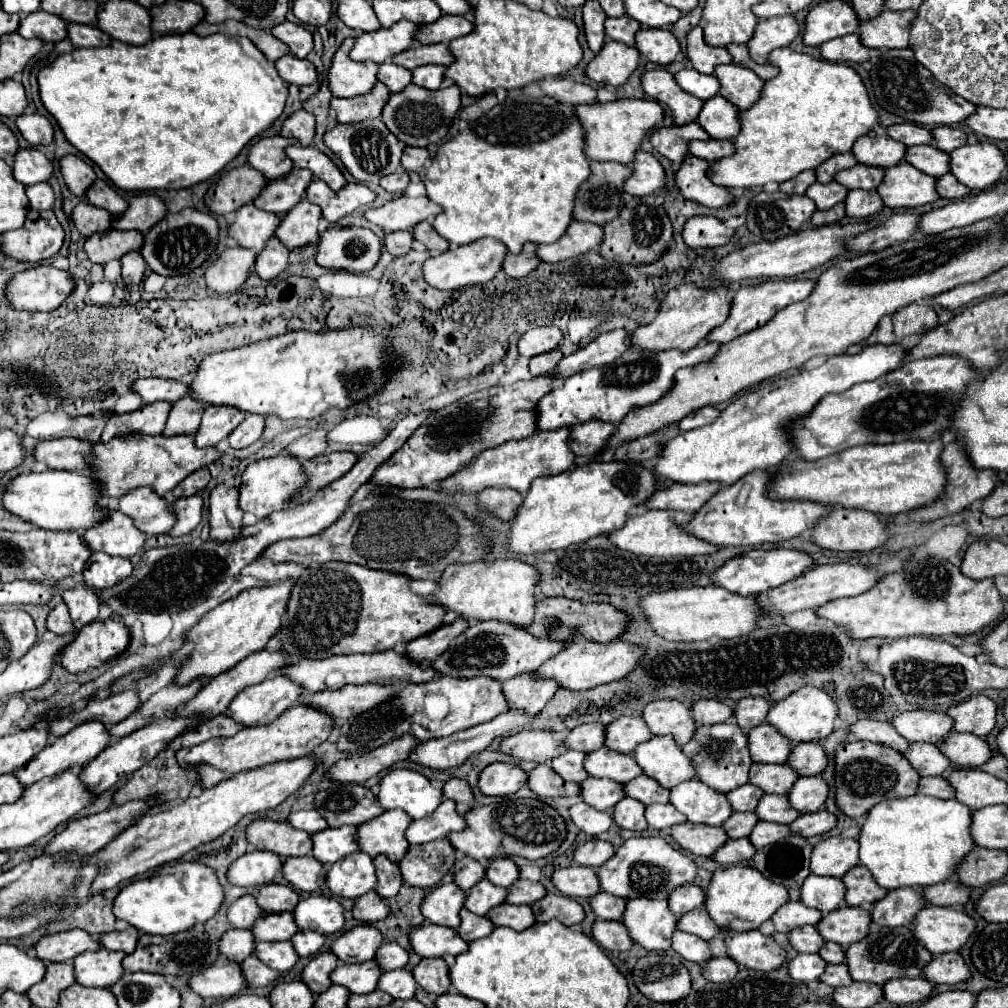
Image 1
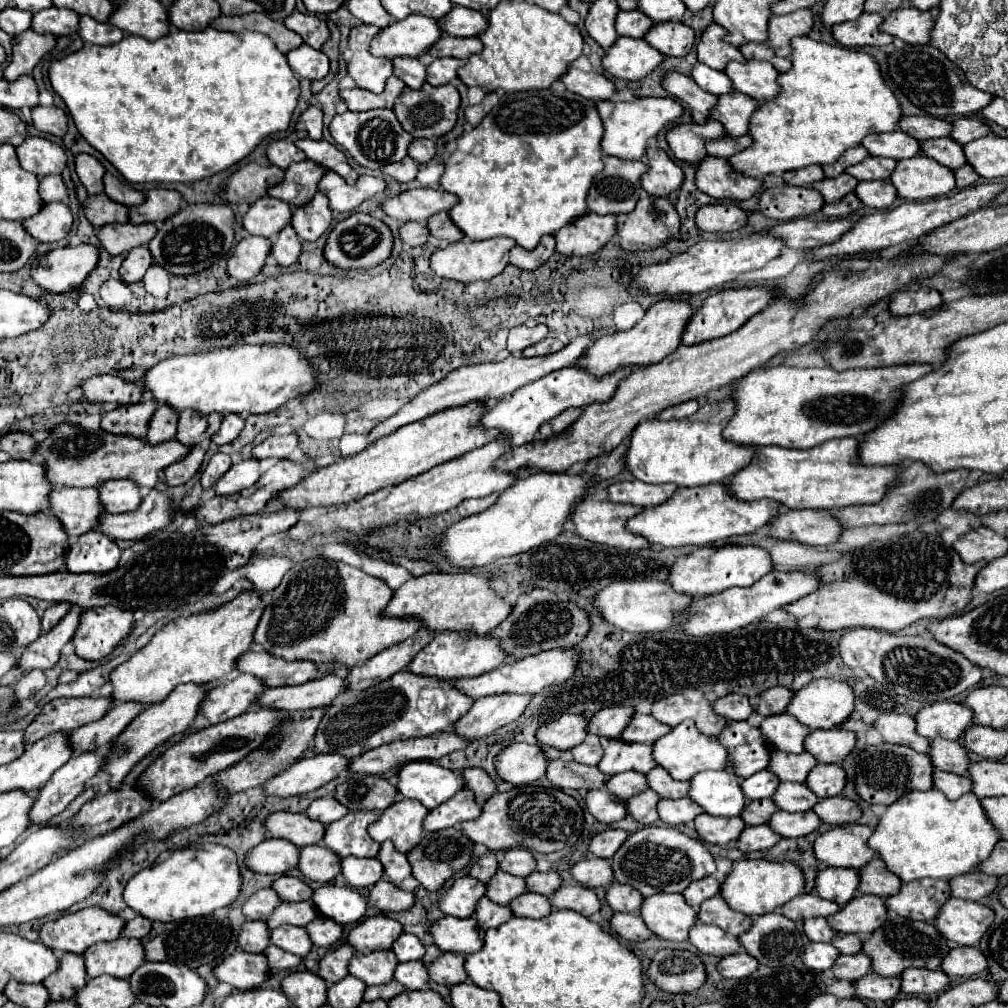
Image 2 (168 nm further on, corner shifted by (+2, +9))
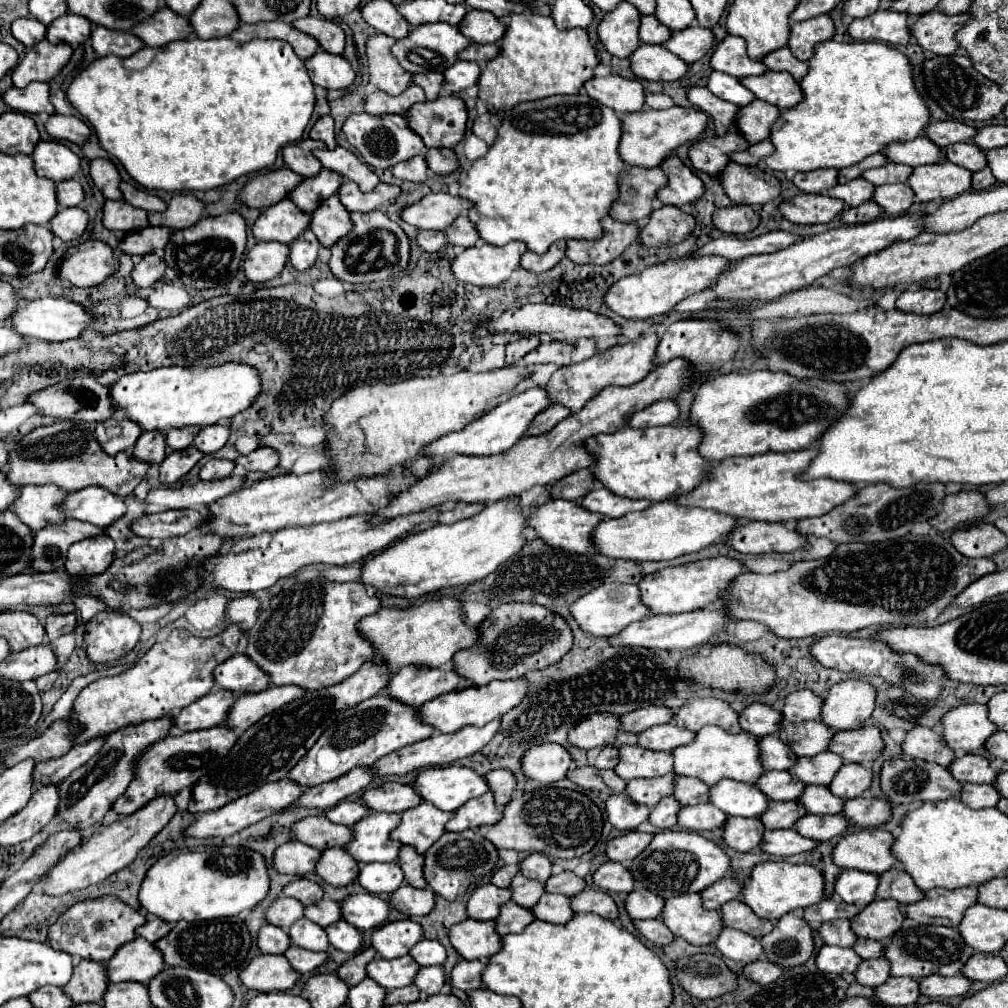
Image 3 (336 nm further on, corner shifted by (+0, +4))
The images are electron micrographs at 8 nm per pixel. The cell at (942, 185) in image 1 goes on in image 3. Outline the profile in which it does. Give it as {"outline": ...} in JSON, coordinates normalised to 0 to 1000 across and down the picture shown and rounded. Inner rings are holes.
{"outline":[[[981,166],[965,172],[965,176],[963,176],[963,188],[965,189],[973,189],[973,188],[979,188],[979,186],[985,186],[987,182],[989,182],[989,178],[983,174]]]}

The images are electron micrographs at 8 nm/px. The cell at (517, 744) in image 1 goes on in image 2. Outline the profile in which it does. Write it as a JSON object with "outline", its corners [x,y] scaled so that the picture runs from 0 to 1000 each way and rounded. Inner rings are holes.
{"outline":[[[559,708],[555,714],[545,716],[535,724],[533,734],[537,740],[549,740],[553,744],[566,744],[582,730],[584,714],[576,708]]]}

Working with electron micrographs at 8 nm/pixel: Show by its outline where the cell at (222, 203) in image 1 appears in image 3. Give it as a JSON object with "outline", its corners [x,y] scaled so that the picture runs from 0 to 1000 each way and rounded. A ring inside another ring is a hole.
{"outline":[[[281,166],[275,170],[265,170],[259,174],[253,174],[239,189],[237,189],[237,197],[241,203],[249,205],[249,207],[263,207],[275,199],[279,199],[281,195],[285,195],[285,191],[295,186],[295,182],[301,176],[291,172],[289,168]]]}

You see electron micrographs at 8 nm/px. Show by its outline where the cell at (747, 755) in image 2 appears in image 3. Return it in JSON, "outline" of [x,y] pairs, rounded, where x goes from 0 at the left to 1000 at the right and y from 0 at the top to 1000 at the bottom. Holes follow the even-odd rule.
{"outline":[[[771,729],[755,731],[751,739],[753,739],[753,749],[755,749],[755,759],[759,761],[759,765],[785,763],[791,753],[789,747],[783,743],[783,739],[779,741],[779,737]]]}

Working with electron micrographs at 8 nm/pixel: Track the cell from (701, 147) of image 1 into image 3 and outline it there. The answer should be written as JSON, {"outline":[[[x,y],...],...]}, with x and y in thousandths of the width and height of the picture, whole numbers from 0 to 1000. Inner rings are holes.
{"outline":[[[759,138],[755,142],[743,144],[739,150],[731,150],[731,152],[723,154],[723,158],[733,162],[733,164],[753,164],[755,158],[765,154],[765,152],[767,152],[767,144],[763,142],[763,138]]]}

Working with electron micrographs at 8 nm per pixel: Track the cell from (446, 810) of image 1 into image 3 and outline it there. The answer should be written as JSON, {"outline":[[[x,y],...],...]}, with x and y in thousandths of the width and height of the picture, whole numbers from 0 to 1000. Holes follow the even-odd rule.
{"outline":[[[481,787],[473,793],[467,793],[465,797],[457,799],[449,813],[441,818],[443,824],[461,824],[461,822],[473,822],[475,818],[487,818],[497,813],[497,803],[491,801],[489,789]]]}

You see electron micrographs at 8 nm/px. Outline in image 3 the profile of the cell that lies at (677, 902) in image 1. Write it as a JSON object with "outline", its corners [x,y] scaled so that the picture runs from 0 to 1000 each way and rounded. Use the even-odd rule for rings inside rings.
{"outline":[[[713,872],[711,876],[701,880],[701,884],[695,884],[693,888],[697,892],[699,902],[713,902],[717,896],[735,890],[735,878],[731,878],[725,872]]]}

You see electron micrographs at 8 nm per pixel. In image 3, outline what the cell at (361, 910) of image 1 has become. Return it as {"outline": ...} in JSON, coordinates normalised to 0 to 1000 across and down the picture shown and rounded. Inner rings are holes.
{"outline":[[[398,878],[386,892],[386,898],[402,908],[424,908],[432,898],[432,888],[426,882]]]}

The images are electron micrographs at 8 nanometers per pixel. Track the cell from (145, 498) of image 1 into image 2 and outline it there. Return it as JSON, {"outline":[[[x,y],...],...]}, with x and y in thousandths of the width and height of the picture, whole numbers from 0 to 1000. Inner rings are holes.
{"outline":[[[106,476],[96,484],[104,508],[130,508],[138,504],[138,484],[126,476]]]}

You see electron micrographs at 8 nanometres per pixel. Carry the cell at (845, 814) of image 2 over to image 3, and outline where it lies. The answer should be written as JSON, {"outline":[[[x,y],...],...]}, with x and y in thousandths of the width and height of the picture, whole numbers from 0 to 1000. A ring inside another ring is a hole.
{"outline":[[[850,791],[838,795],[838,805],[840,813],[852,820],[872,820],[878,816],[884,809],[882,797],[876,793],[866,793],[866,791]]]}

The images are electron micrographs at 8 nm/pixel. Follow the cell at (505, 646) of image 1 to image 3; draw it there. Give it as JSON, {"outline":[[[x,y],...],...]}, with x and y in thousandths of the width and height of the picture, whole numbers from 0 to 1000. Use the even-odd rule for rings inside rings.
{"outline":[[[398,662],[398,666],[388,670],[384,688],[404,699],[418,701],[418,697],[453,684],[459,674],[461,672],[453,670],[449,662],[422,662],[422,666],[414,666],[414,662]]]}

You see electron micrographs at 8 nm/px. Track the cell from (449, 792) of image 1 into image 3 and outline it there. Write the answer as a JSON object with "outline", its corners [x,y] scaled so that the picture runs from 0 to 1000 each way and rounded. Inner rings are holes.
{"outline":[[[503,763],[485,765],[481,769],[481,775],[485,777],[485,785],[491,789],[493,801],[499,801],[507,793],[507,785],[511,783],[511,771]]]}

